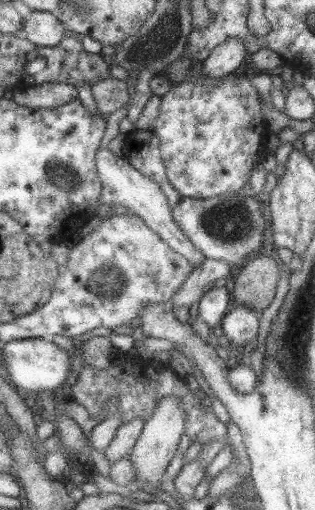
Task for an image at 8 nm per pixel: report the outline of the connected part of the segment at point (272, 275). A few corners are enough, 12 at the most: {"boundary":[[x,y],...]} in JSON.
{"boundary":[[267,253],[235,277],[233,305],[262,312],[279,272]]}

